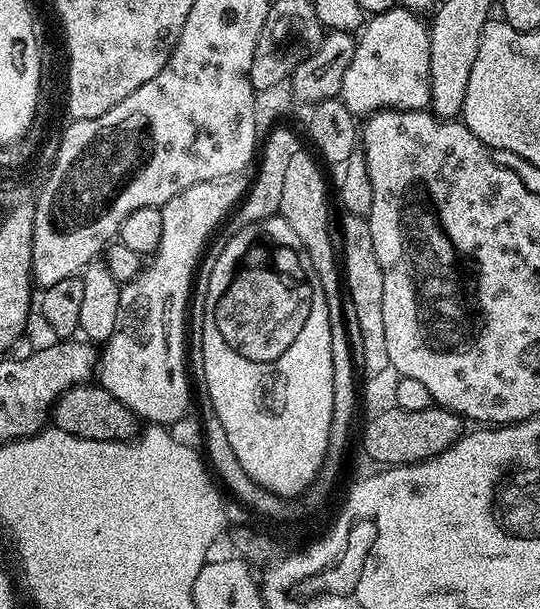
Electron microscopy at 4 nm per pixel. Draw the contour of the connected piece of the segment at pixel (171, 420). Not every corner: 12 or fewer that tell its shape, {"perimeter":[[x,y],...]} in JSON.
{"perimeter":[[241,179],[160,206],[122,284],[99,384],[142,422],[189,409],[185,304]]}

